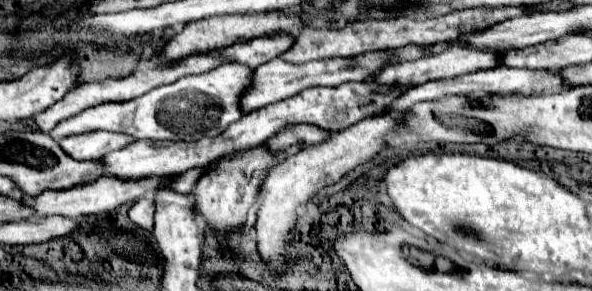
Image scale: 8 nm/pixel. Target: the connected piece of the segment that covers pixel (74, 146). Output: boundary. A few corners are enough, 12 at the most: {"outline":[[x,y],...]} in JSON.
{"outline":[[86,133],[60,139],[60,149],[76,161],[100,161],[132,137]]}

